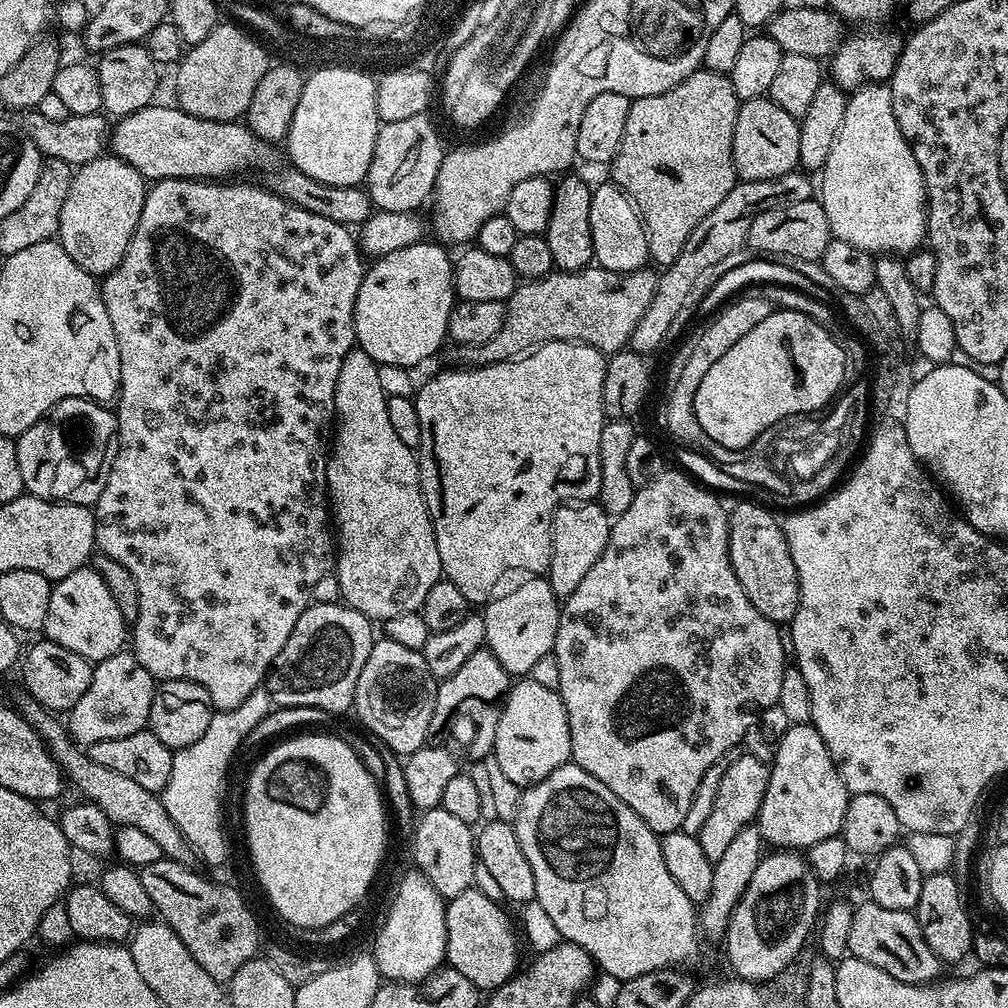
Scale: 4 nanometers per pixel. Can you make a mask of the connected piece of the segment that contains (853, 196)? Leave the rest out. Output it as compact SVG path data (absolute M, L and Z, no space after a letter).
M887 83L863 84L848 96L846 118L819 176L818 199L826 210L826 220L835 239L873 254L911 254L925 243L928 196L924 193L924 175L898 126L898 118L894 118L892 89Z

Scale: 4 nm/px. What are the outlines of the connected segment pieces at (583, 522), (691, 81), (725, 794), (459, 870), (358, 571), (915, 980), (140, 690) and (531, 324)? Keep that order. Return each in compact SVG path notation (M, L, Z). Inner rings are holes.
M569 502L557 508L552 515L552 553L546 573L557 600L568 600L570 594L578 590L590 566L602 558L602 550L606 550L611 529L612 520L598 502Z
M697 70L678 86L662 94L650 94L628 105L626 130L622 134L622 146L610 165L611 183L616 184L632 200L640 214L640 221L648 235L648 254L653 265L673 264L680 253L689 247L692 231L738 182L732 143L734 122L742 101L737 98L731 79L723 72Z
M740 756L720 776L716 784L716 797L712 800L712 809L704 820L704 825L698 829L700 845L714 862L722 857L730 842L737 837L738 832L753 823L759 817L762 798L766 794L766 786L770 782L770 768L756 756Z
M425 808L415 821L410 839L412 839L412 856L416 859L415 867L428 879L430 886L438 890L438 894L444 897L445 901L450 901L466 889L473 887L474 864L477 861L476 832L473 825L461 822L456 815L448 813L445 808Z
M359 350L348 352L346 358L342 358L342 370L338 382L334 386L334 406L336 407L334 420L336 425L328 457L328 494L331 507L334 509L334 536L338 541L334 548L334 571L342 586L342 597L348 607L356 608L363 616L369 618L377 618L376 616L387 618L394 614L410 614L413 610L419 609L430 590L430 586L434 586L438 579L436 539L428 519L428 507L420 491L420 465L414 462L413 449L406 448L402 442L398 442L394 430L388 425L386 402L389 396L385 392L381 392L378 386L379 369L380 365L372 361L370 354Z
M871 902L857 903L853 907L848 952L851 959L870 962L870 966L882 970L884 975L898 978L900 984L930 984L941 979L942 961L926 946L926 938L922 938L922 930L912 912L886 910L886 906Z
M121 650L110 658L95 661L86 694L82 694L67 713L69 735L78 745L87 746L94 742L110 742L110 738L130 738L130 734L145 731L150 718L150 702L154 702L157 687L158 682L150 670L146 670L131 651Z
M589 266L580 272L561 272L553 270L549 276L541 280L530 280L517 283L514 294L506 302L502 330L490 338L490 342L478 348L456 346L451 350L451 363L456 366L479 366L481 364L497 364L503 360L515 360L529 350L539 348L555 340L573 340L575 344L589 344L605 354L619 352L631 341L634 326L642 322L642 314L650 307L656 293L657 273L645 266L633 272L615 272L599 266Z

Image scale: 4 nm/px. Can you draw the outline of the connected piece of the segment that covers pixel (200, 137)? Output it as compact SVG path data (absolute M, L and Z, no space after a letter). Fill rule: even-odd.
M160 103L147 104L134 114L119 117L110 132L111 151L119 160L134 166L134 170L138 170L145 181L216 182L221 178L231 177L228 176L231 172L244 172L247 168L271 169L277 163L277 149L267 140L259 140L248 129L247 123L203 120L194 114L186 114L178 106L167 108Z

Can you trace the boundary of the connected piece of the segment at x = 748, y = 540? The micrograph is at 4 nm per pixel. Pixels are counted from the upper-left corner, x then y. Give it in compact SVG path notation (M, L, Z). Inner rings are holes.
M740 504L736 509L731 509L728 518L728 557L738 582L742 582L742 590L746 590L746 598L754 602L754 610L770 618L777 626L792 621L800 605L800 583L794 558L790 558L790 546L784 537L781 521L775 520L760 504Z

